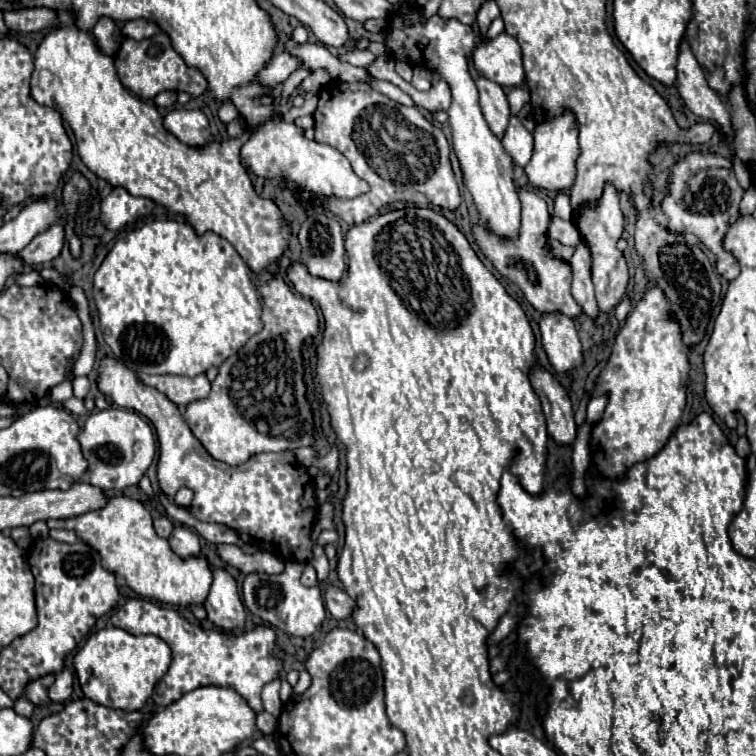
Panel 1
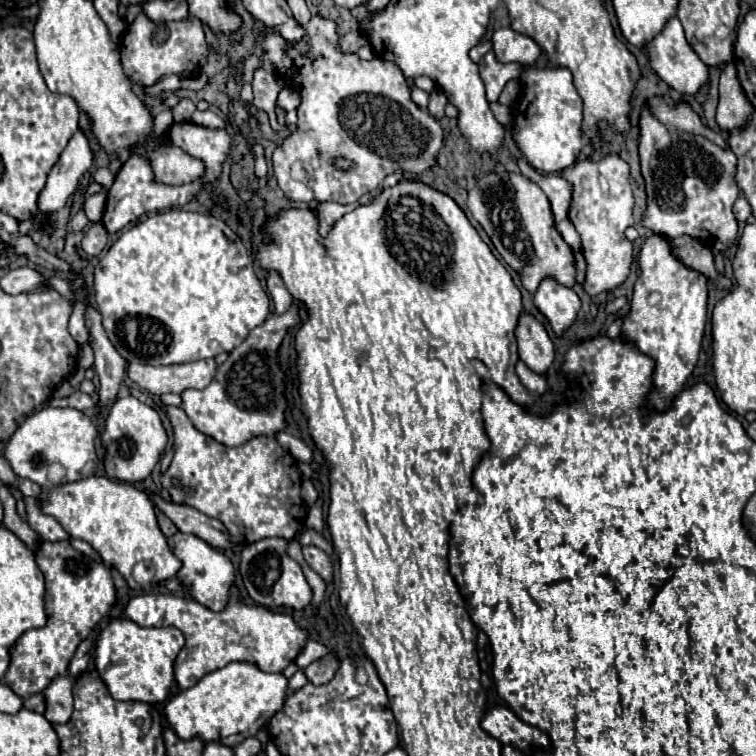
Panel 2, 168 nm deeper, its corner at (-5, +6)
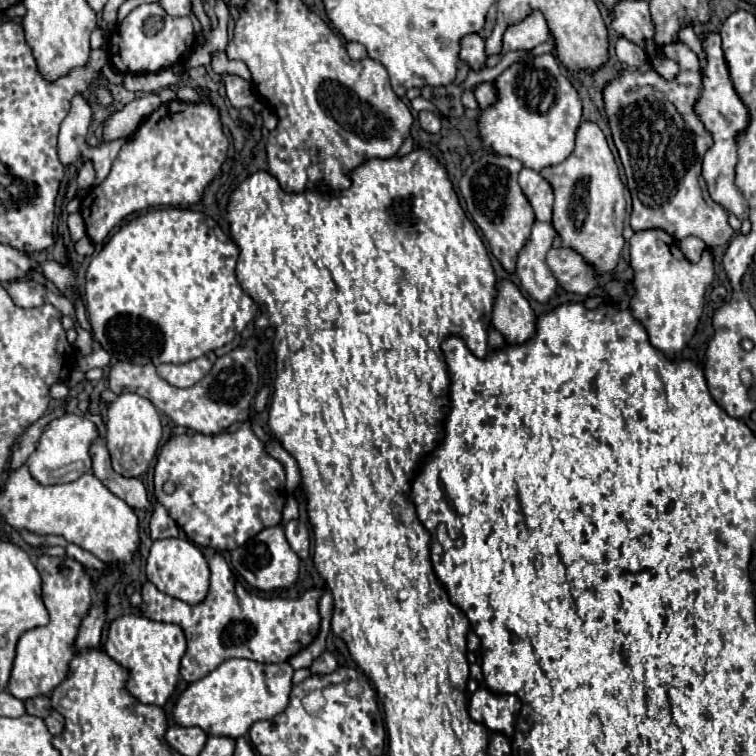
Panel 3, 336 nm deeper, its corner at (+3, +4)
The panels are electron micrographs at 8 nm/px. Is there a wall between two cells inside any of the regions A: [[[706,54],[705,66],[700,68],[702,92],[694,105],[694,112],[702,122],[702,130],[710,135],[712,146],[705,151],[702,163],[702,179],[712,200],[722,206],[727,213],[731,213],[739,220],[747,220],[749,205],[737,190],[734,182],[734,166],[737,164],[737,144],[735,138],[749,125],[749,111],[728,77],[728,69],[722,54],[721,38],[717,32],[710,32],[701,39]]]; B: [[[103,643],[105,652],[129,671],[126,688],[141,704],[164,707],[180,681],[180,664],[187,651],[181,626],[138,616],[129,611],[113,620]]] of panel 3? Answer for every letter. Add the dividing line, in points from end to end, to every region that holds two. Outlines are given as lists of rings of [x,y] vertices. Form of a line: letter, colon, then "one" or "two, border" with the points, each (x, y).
A: one
B: one

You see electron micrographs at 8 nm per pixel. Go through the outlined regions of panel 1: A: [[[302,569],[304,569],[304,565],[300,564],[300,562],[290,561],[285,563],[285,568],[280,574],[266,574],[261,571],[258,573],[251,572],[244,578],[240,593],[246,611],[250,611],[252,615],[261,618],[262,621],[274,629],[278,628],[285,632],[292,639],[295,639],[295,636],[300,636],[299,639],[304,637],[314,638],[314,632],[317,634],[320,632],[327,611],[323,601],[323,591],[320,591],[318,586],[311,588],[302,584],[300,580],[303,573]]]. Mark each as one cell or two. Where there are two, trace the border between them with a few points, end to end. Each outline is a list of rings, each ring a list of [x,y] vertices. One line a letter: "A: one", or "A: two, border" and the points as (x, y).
A: one

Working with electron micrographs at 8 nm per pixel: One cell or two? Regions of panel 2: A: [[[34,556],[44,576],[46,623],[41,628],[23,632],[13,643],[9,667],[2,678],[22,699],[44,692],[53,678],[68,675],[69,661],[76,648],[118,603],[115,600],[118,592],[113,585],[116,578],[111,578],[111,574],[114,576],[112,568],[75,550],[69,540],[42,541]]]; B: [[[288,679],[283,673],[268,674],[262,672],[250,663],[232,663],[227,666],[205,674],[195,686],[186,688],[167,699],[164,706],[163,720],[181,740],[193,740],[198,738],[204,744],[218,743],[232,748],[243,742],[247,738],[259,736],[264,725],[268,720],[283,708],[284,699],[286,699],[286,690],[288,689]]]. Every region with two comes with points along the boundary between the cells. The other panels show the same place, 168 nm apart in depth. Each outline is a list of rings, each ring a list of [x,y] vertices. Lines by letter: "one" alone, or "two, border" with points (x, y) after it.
A: one
B: one

